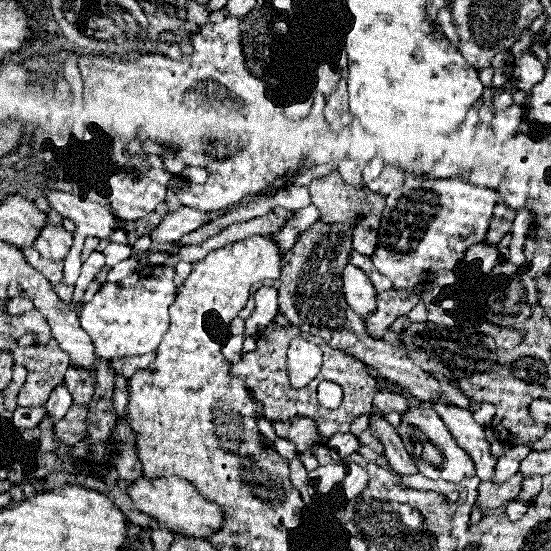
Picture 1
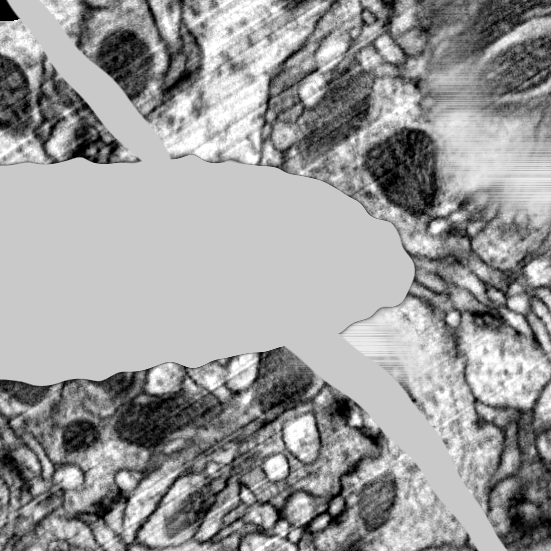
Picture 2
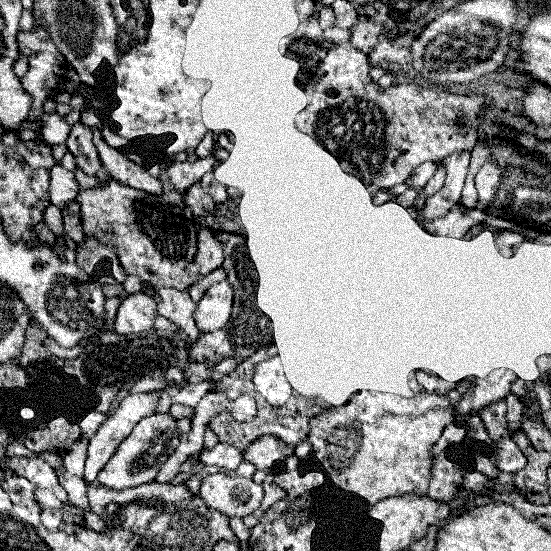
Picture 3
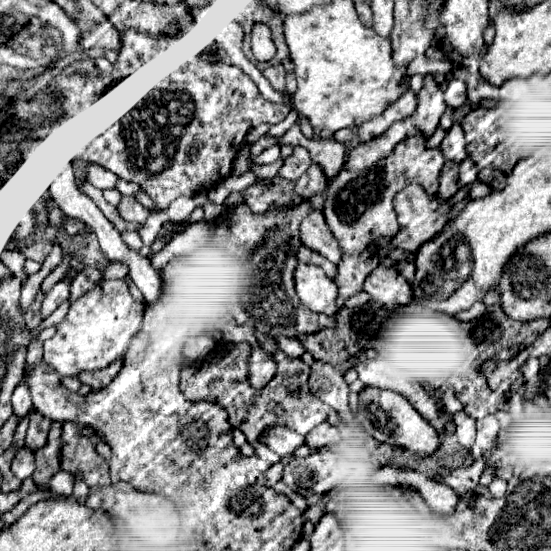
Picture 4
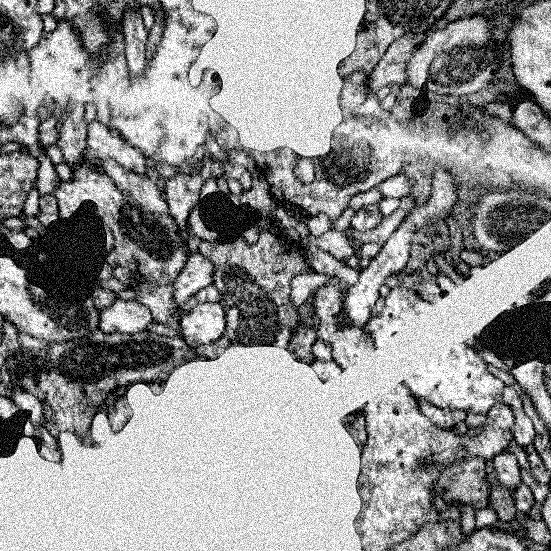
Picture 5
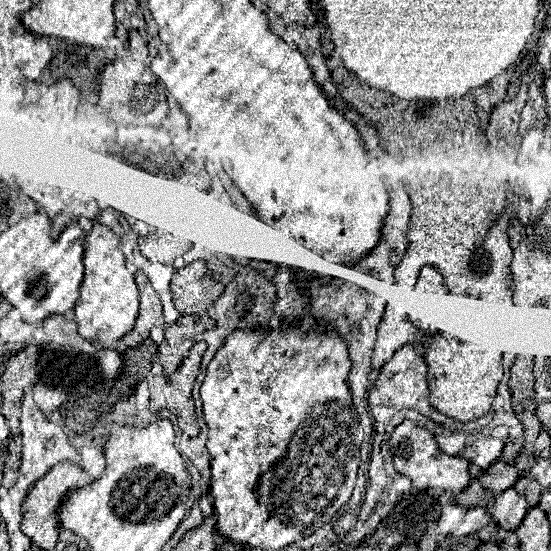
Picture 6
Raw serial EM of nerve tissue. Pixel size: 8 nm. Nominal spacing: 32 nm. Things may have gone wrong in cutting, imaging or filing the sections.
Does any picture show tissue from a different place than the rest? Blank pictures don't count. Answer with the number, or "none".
6

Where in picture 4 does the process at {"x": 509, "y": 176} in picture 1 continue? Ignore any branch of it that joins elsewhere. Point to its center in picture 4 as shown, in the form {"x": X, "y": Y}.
{"x": 453, "y": 147}

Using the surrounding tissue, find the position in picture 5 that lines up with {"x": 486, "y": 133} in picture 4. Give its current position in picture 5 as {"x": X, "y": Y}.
{"x": 16, "y": 174}

